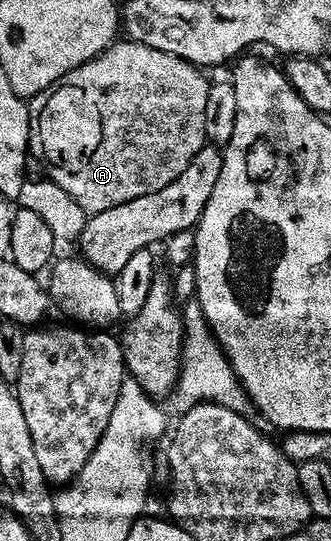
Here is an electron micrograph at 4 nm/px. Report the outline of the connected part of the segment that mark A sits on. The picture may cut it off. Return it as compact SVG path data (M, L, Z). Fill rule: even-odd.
M130 40L116 41L115 45L106 50L101 57L87 62L81 68L66 74L59 82L55 82L45 92L30 99L31 107L31 154L43 161L47 169L46 177L57 183L84 208L88 216L94 216L101 212L109 212L121 204L129 204L133 200L141 200L141 196L153 196L153 192L161 192L161 188L169 188L193 164L193 160L201 153L203 147L208 145L205 132L205 108L209 105L209 88L211 82L203 79L204 71L178 58L172 54L166 54L160 50L149 48L140 42Z

